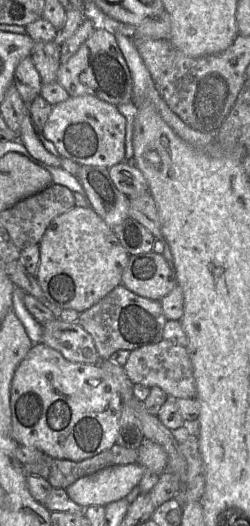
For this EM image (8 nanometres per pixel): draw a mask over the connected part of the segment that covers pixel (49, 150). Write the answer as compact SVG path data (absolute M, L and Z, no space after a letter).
M27 107L20 125L19 140L34 159L46 166L61 166L62 156L54 144L43 136L42 130L34 126Z

